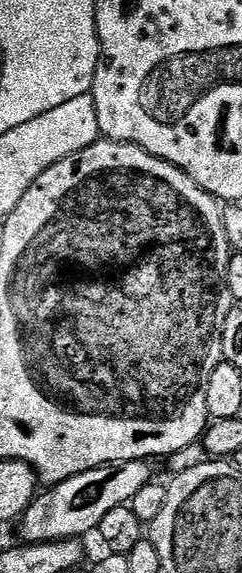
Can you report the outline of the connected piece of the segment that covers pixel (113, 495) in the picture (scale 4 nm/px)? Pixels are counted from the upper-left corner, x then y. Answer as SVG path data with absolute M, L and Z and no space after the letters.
M150 460L118 461L112 465L90 469L81 475L73 475L60 485L44 488L23 512L22 517L18 518L18 540L28 545L40 545L50 541L83 539L86 538L86 533L94 534L101 519L105 519L105 515L109 515L113 507L128 504L133 495L141 491L141 487L151 482L151 465Z

